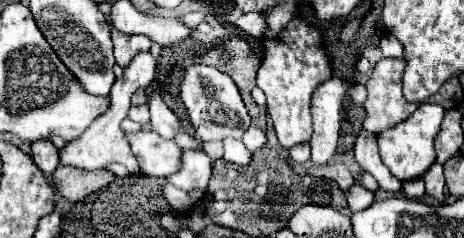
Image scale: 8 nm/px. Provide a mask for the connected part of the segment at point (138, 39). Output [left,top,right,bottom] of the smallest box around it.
[112,28,150,68]

